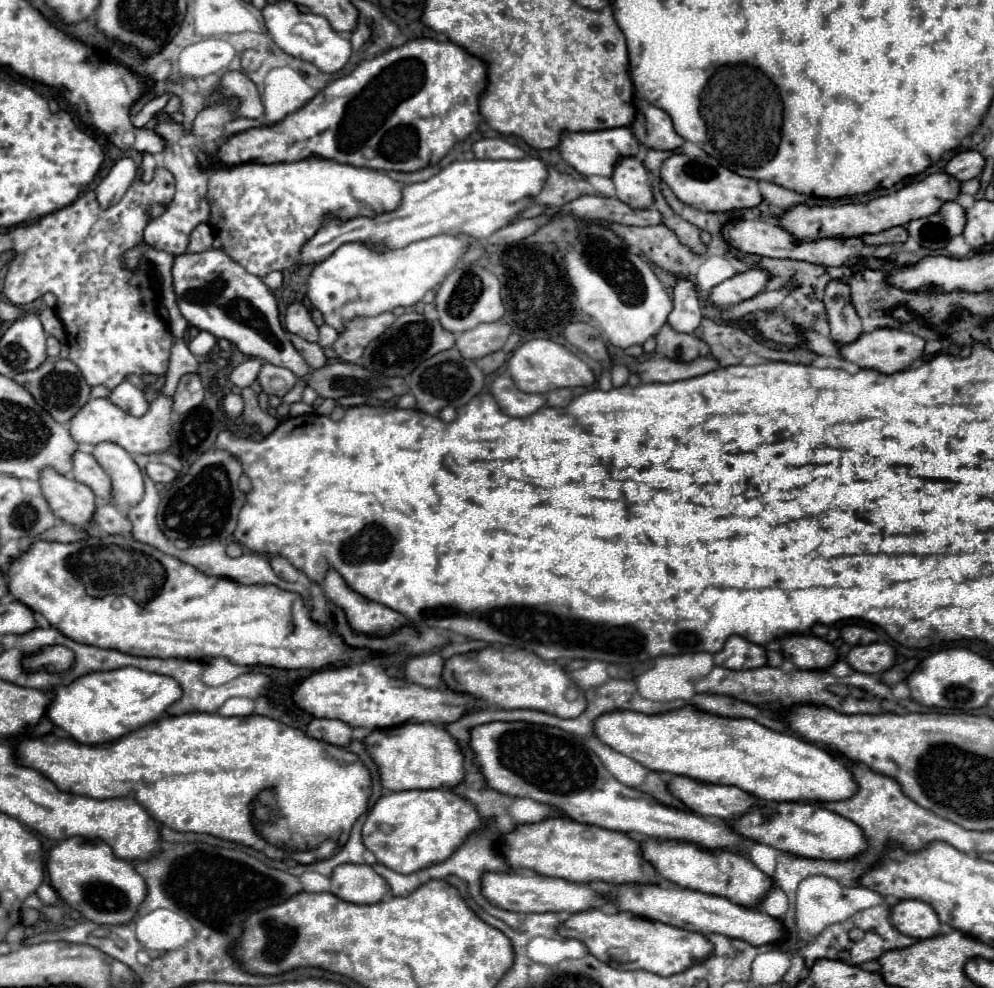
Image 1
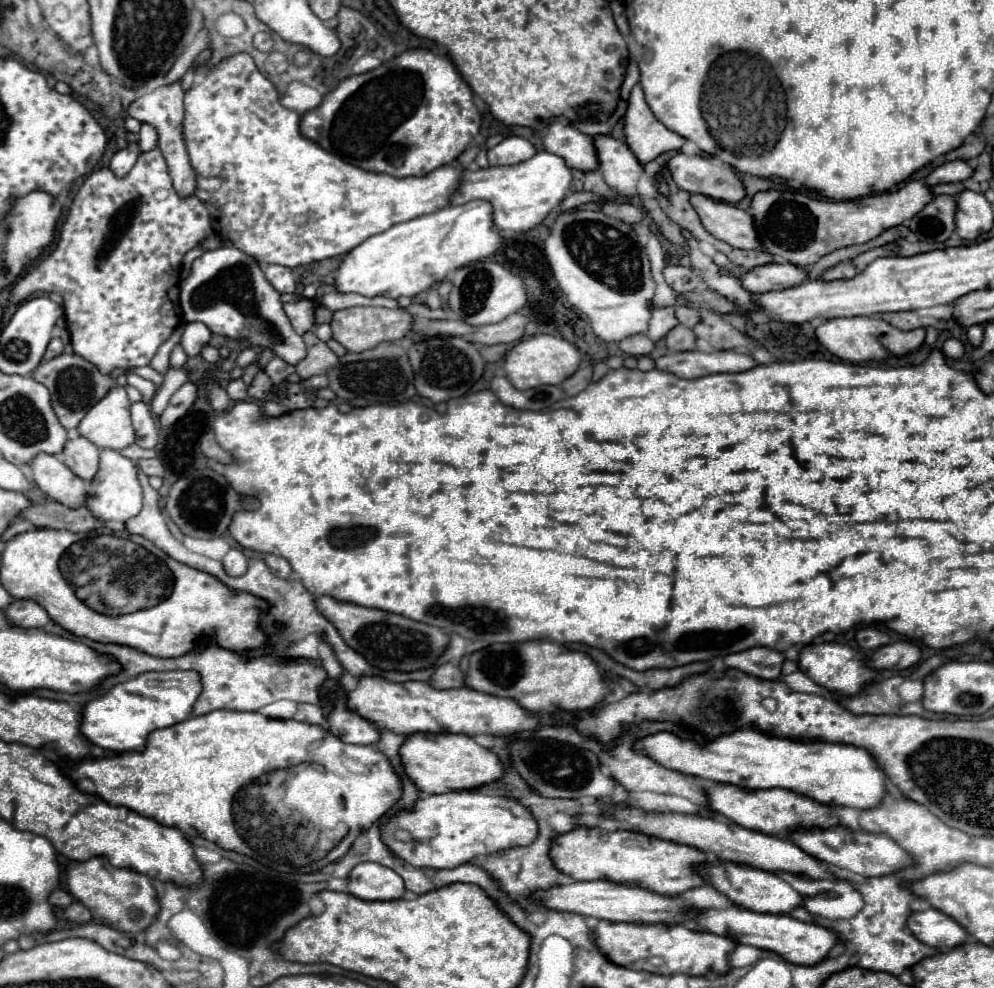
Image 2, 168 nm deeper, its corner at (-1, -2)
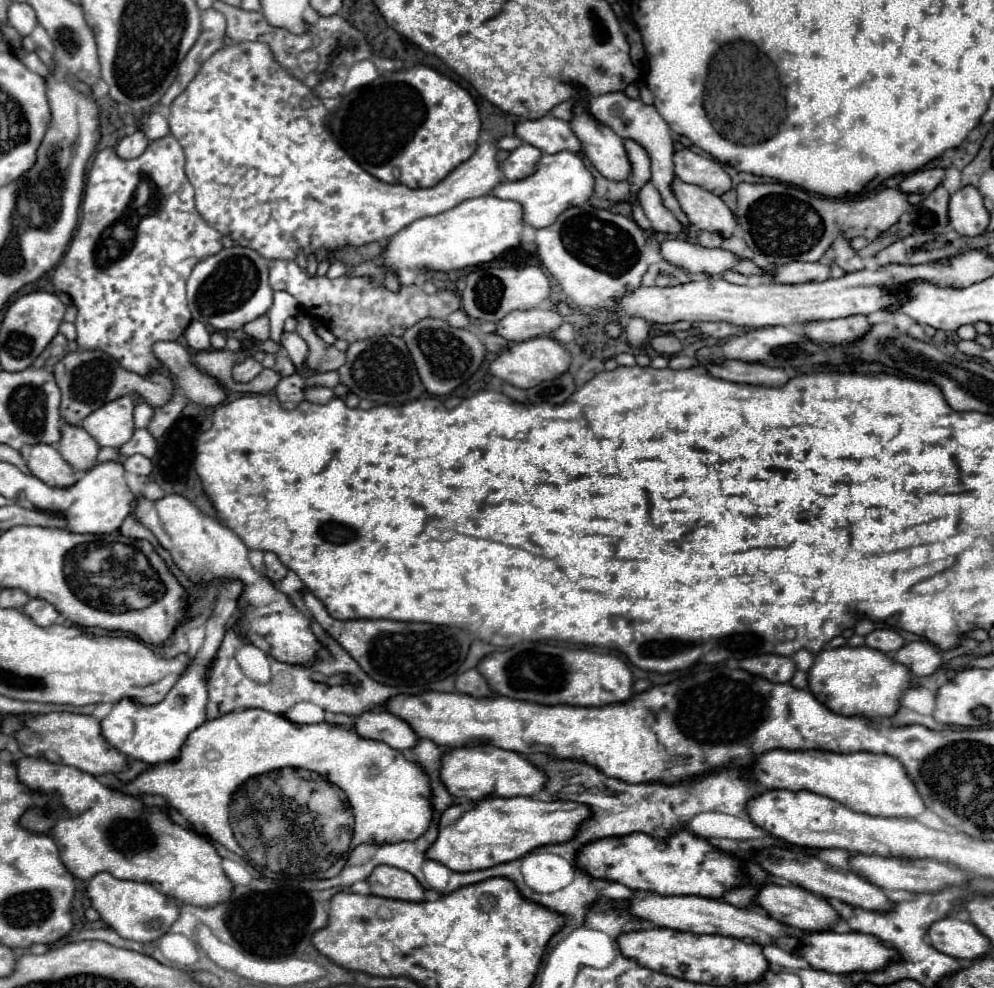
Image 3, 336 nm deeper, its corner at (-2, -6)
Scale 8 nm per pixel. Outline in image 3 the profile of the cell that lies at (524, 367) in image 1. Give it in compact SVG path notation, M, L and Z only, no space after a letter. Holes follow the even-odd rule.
M540 336L540 338L532 338L526 342L518 342L512 344L508 350L504 350L492 364L490 364L490 374L494 374L496 378L516 386L516 388L534 388L540 382L546 380L554 380L562 374L566 374L570 368L570 354L566 348L562 348L562 344L558 344L554 338L550 336Z

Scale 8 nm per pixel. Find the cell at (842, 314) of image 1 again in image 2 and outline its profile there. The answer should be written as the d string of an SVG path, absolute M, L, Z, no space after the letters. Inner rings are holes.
M841 262L841 264L835 264L835 266L827 268L823 272L823 278L825 280L833 280L833 278L853 278L853 274L857 274L857 268L853 266L853 262Z

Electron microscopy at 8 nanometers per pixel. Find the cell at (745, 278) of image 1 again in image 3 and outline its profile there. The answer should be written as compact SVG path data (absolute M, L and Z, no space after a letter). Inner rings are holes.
M790 262L772 272L772 282L780 284L804 284L804 282L822 282L830 278L828 264L822 262Z

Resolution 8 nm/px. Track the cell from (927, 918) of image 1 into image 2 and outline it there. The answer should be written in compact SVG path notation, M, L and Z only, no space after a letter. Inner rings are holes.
M935 908L911 914L907 926L921 942L939 950L957 948L967 940L967 930L957 920Z

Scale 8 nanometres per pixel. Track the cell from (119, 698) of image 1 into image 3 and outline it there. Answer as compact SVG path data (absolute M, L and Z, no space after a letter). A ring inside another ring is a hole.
M222 582L220 592L214 604L214 614L206 622L206 640L200 646L200 650L190 658L186 670L178 678L178 682L172 686L172 690L164 696L162 702L146 706L132 698L122 698L116 702L110 710L110 714L100 722L102 736L110 746L114 746L118 752L126 754L128 758L142 760L146 764L160 764L174 760L180 752L180 746L188 738L188 734L198 728L202 722L206 722L206 674L210 670L210 664L216 656L216 650L224 638L226 624L230 616L238 610L238 598L242 596L242 582Z

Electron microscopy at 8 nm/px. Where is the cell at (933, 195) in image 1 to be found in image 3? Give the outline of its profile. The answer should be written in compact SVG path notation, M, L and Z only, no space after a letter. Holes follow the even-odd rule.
M738 184L738 230L746 246L754 252L758 262L766 264L788 264L794 260L818 262L824 252L840 236L852 240L864 236L866 240L876 240L882 232L894 226L904 212L910 210L908 194L902 190L884 188L874 196L860 200L830 200L808 196L806 190L798 186L774 184Z

